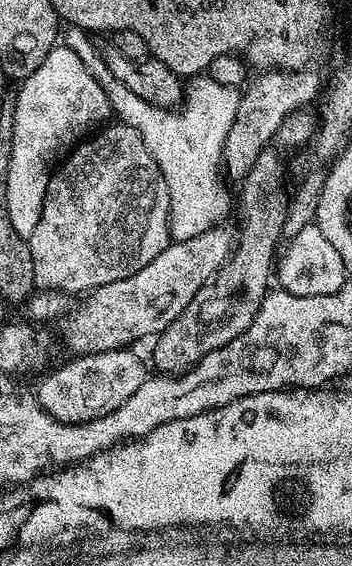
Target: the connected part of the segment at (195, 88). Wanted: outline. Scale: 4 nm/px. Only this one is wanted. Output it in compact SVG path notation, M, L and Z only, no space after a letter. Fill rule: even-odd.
M72 26L66 27L59 36L60 43L64 47L71 49L87 66L87 70L103 86L103 90L109 95L109 107L112 115L120 123L133 128L143 138L151 158L159 166L163 178L167 182L169 191L169 234L173 240L186 240L195 238L207 230L216 228L226 223L225 215L229 212L229 192L225 189L225 184L221 181L223 177L223 157L225 154L225 139L231 130L231 126L237 120L237 111L241 101L241 92L231 86L219 86L208 74L192 77L188 81L187 87L183 92L183 103L179 110L170 110L151 106L151 102L143 102L136 94L131 94L123 82L119 82L107 70L105 59L102 58L98 45L92 44L90 33L85 32L82 28Z

